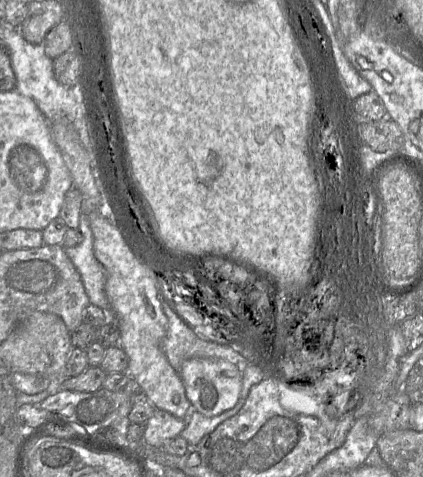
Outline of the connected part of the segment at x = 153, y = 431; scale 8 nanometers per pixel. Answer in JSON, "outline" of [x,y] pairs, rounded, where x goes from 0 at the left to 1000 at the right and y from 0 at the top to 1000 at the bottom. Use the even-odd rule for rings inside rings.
{"outline":[[[369,857],[343,887],[340,925],[364,937],[383,937],[390,925],[407,922],[430,908],[440,887],[435,878]]]}

